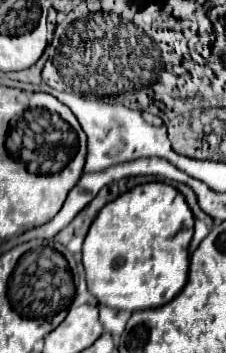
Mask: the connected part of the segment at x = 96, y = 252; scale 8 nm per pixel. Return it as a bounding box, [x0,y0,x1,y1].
[82,183,194,311]

